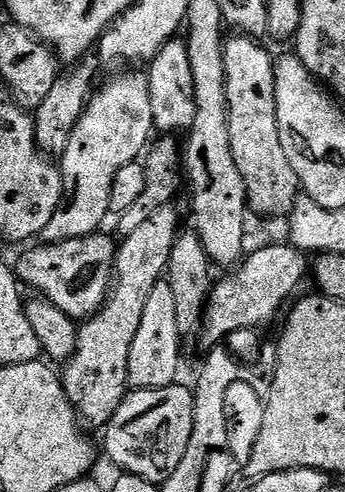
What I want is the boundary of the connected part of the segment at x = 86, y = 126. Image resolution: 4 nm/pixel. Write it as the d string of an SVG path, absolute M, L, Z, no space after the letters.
M124 69L121 75L116 75L108 84L101 86L99 90L93 94L88 101L88 107L82 113L82 117L74 125L74 133L70 133L70 141L66 144L64 154L59 156L58 166L60 176L64 182L64 202L60 204L60 208L54 213L54 217L50 217L50 225L46 225L46 229L42 229L39 238L45 243L61 243L62 241L70 241L78 237L86 237L87 235L97 234L101 230L100 227L104 223L104 218L110 215L110 189L114 185L114 177L118 173L118 169L122 169L122 165L130 165L137 162L145 154L146 148L149 146L150 140L154 135L152 126L152 114L150 113L150 89L148 88L148 76L140 69Z

